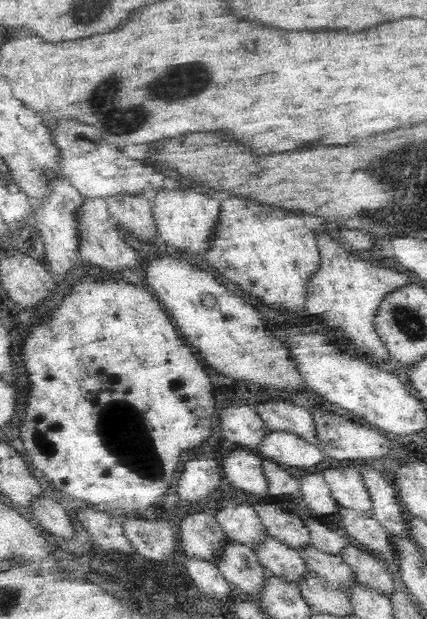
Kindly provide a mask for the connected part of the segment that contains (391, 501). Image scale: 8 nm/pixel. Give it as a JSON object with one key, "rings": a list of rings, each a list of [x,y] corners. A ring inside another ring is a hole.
{"rings":[[[360,467],[364,474],[369,495],[373,500],[373,517],[398,539],[410,539],[410,514],[406,510],[395,485],[388,484],[386,478],[372,467]]]}

